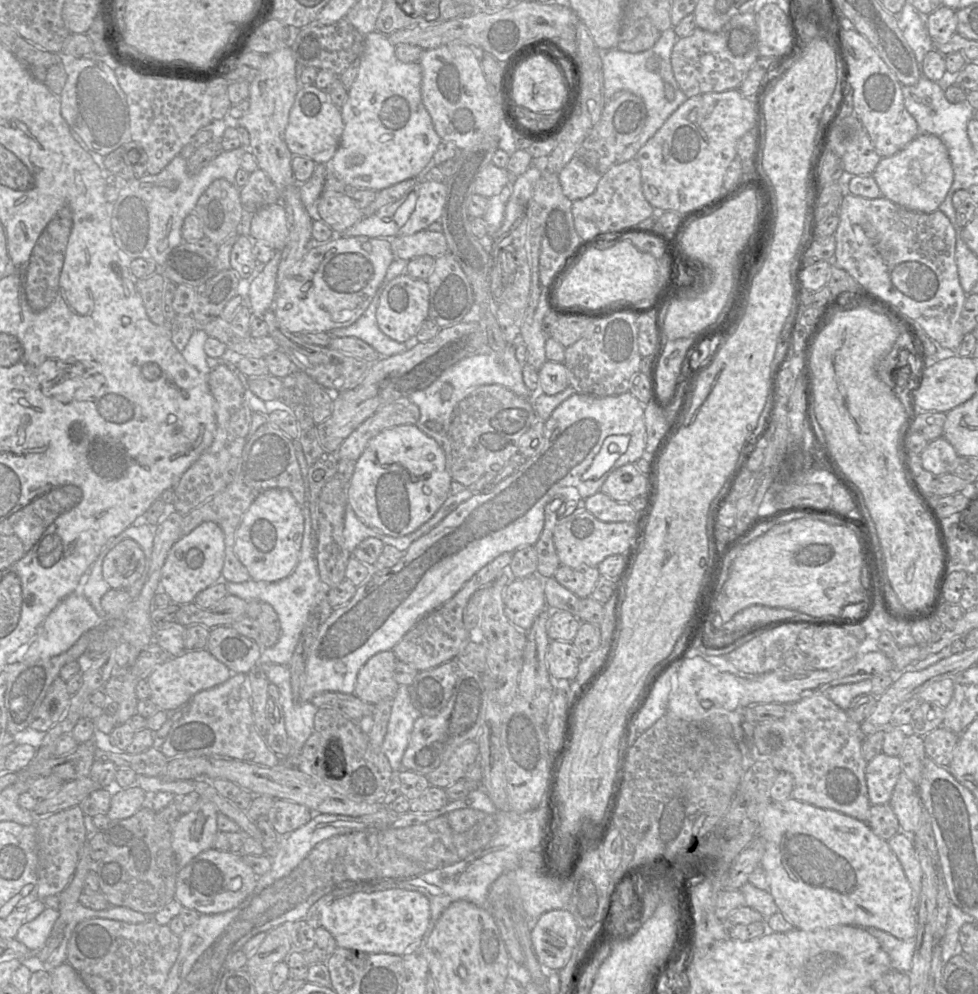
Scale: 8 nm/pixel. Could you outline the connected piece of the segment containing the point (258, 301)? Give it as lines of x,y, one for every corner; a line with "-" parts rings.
281,251
267,262
262,270
251,281
247,297
242,297
242,305
248,306
254,317
263,318
274,304
277,290
277,271
281,259

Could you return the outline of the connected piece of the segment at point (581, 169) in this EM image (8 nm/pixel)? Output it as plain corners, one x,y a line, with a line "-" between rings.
574,156
558,174
564,195
572,202
591,195
601,179
601,174

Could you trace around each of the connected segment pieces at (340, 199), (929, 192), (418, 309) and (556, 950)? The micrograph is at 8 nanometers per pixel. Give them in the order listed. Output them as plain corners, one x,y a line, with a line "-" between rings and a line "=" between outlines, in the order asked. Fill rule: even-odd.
335,191
322,192
315,203
315,210
335,235
343,233
363,217
362,210
350,196
=
919,134
896,154
881,158
872,176
883,197
905,209
923,213
938,210
954,179
948,150
932,134
=
404,273
390,281
381,294
376,313
378,326
385,335
397,342
413,342
423,321
428,319
429,303
427,281
=
566,909
542,914
531,930
531,941
541,966
558,972
569,961
578,940
578,925

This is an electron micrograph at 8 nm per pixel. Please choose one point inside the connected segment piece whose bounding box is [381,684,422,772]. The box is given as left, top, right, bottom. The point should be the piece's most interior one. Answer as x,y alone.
403,714

